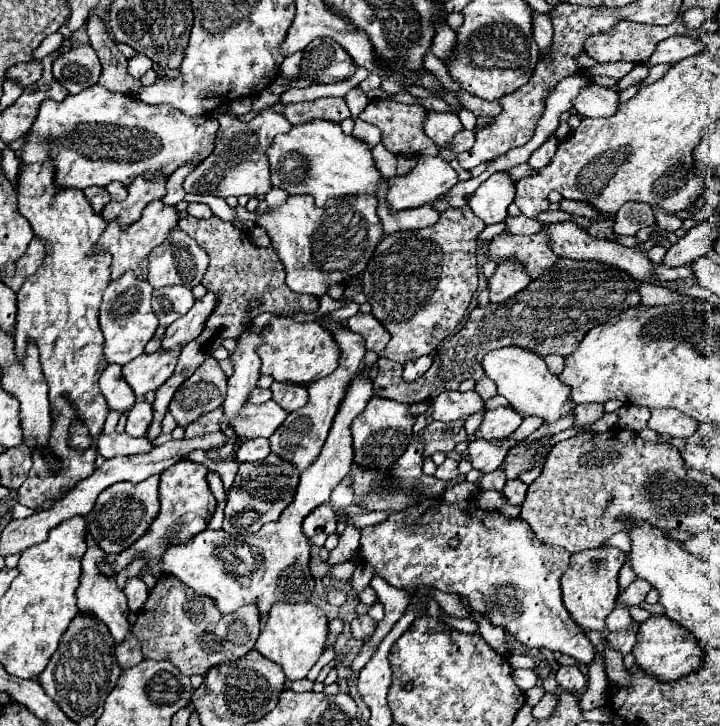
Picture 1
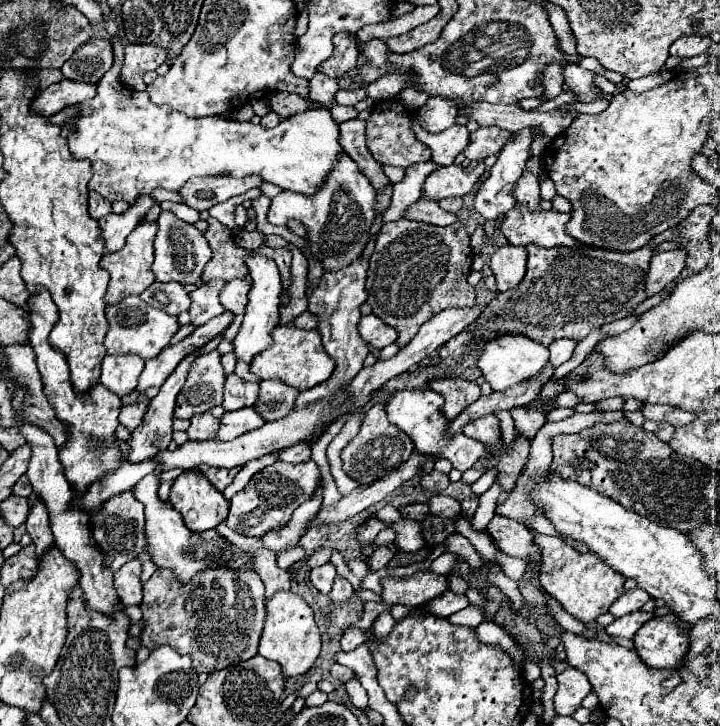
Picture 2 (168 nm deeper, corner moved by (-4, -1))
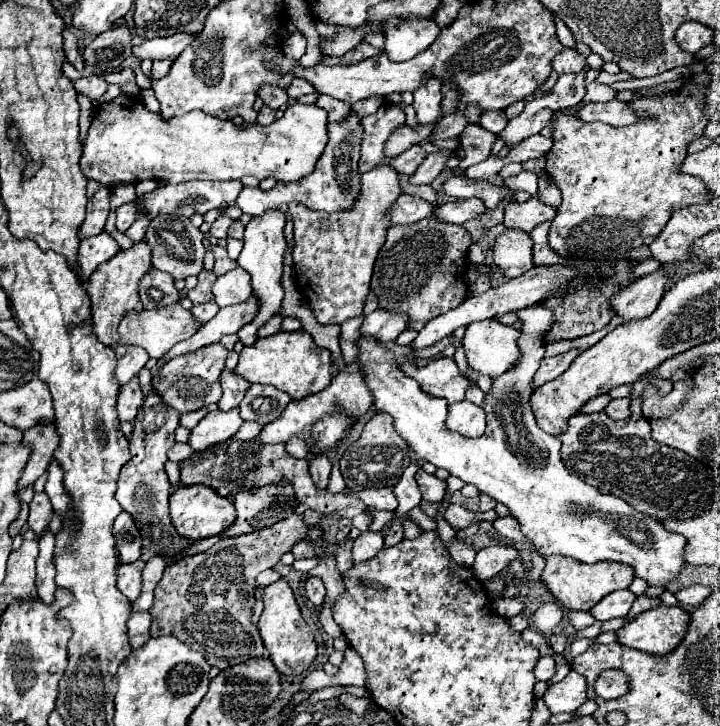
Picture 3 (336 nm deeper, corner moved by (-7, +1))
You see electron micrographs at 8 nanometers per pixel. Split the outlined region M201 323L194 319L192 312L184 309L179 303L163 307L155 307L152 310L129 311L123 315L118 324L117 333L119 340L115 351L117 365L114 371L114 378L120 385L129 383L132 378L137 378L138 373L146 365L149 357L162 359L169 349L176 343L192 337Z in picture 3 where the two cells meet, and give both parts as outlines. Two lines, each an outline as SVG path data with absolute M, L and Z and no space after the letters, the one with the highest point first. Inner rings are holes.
M180 302L163 307L155 307L152 310L129 311L123 315L120 324L118 324L118 344L142 347L142 349L146 350L149 357L160 360L173 345L188 339L188 337L192 337L200 327L201 323L196 321L192 312L184 309Z
M117 344L114 351L117 360L114 378L120 385L129 383L132 378L137 378L138 373L144 368L149 359L146 350L135 345Z

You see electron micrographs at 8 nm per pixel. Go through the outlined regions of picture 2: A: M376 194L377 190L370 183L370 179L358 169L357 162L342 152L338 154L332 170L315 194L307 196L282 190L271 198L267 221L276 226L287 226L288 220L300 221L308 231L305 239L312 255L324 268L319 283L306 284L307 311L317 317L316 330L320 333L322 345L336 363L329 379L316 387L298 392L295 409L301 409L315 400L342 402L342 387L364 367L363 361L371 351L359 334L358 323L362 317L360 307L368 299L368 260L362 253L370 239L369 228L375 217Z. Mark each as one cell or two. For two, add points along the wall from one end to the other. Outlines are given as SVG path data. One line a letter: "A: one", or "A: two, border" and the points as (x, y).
A: two, border (361, 254), (341, 268), (324, 270)

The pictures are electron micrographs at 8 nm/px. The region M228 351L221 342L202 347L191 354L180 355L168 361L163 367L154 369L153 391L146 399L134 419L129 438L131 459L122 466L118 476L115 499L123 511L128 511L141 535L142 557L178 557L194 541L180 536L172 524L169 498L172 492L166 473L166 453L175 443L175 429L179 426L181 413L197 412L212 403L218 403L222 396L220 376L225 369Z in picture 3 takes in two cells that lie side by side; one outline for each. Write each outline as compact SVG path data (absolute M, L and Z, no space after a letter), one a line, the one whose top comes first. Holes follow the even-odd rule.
M221 342L202 347L191 354L180 355L168 361L163 367L154 369L153 390L164 399L165 403L178 413L197 412L212 403L218 403L222 396L220 376L225 369L228 351Z
M156 390L150 392L134 419L133 430L129 438L131 459L122 466L118 476L115 499L123 511L128 511L141 535L142 557L178 557L194 541L180 536L172 524L169 511L169 498L172 492L166 473L166 453L175 443L175 429L179 426L181 414L167 405Z

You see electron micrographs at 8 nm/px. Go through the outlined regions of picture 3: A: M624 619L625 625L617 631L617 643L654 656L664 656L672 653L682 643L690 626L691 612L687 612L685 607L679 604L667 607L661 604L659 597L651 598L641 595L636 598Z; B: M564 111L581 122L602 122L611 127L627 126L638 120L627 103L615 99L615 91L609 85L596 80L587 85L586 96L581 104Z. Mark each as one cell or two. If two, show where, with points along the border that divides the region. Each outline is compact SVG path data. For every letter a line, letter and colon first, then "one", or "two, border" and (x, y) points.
A: two, border (661, 604), (644, 610), (631, 620), (625, 622)
B: two, border (614, 98), (607, 101), (583, 102)

